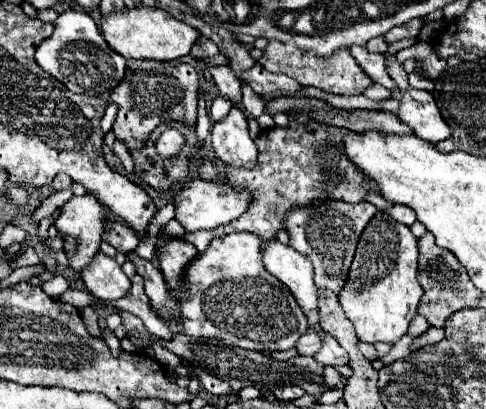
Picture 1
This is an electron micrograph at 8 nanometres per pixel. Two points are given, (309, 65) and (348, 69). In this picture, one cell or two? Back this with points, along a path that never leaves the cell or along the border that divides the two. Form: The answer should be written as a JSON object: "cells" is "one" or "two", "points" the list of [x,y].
{"cells":"one","points":[[330,64]]}

